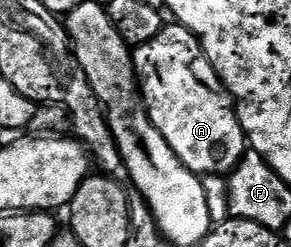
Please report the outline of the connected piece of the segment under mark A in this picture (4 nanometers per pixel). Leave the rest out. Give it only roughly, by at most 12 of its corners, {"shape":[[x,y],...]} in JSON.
{"shape":[[163,24],[133,50],[146,114],[202,177],[248,151],[198,36]]}

